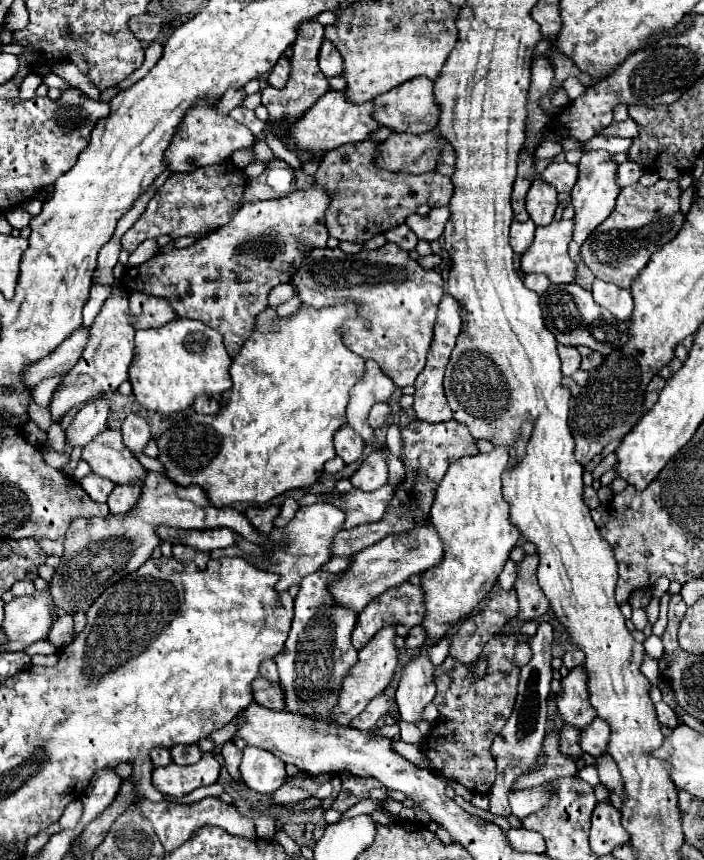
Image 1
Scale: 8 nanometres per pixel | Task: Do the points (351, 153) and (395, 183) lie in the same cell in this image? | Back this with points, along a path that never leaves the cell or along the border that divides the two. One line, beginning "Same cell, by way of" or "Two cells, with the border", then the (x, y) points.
Same cell, by way of (383, 184)

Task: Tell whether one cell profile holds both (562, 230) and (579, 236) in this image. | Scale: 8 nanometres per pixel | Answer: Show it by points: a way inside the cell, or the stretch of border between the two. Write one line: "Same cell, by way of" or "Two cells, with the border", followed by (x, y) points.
Two cells, with the border (573, 219), (574, 231), (572, 241), (569, 243), (569, 253), (570, 256), (575, 260), (575, 263), (577, 263), (577, 274), (575, 283)

